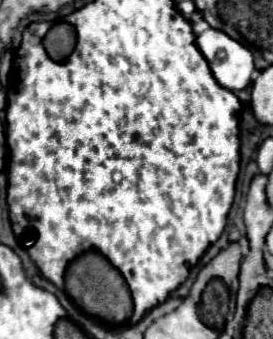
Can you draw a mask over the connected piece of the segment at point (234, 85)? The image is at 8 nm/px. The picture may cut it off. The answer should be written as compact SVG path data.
M207 29L197 35L197 47L205 55L213 77L229 91L241 91L251 85L255 73L253 55L247 47L217 29Z

